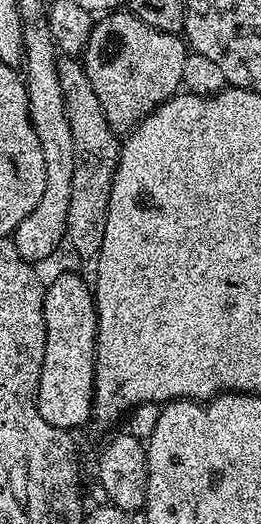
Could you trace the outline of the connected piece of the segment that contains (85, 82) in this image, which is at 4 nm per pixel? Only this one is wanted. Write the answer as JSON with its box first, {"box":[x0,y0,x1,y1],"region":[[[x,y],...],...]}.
{"box":[57,56,120,258],"region":[[[60,56],[57,60],[57,75],[65,99],[69,129],[73,131],[73,191],[69,195],[66,240],[79,257],[98,258],[101,243],[105,243],[105,223],[111,198],[111,184],[119,166],[120,134],[105,119],[101,111],[101,99],[89,83],[89,75],[83,70],[78,56]]]}

